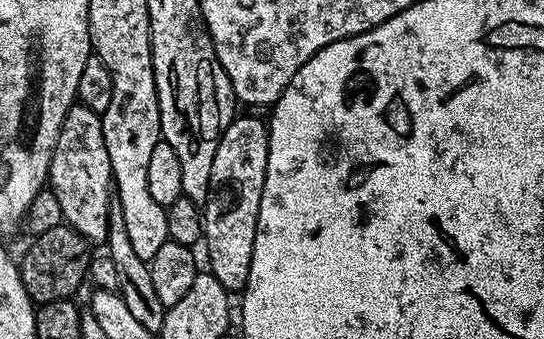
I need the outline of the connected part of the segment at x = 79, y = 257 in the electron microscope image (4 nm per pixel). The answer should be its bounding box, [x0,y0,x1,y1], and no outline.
[18,223,94,306]

